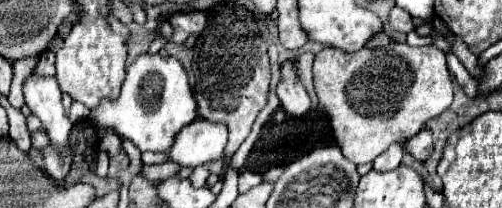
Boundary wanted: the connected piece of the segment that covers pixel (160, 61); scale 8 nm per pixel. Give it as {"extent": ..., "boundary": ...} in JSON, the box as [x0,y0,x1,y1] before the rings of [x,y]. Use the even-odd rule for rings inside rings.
{"extent":[92,53,198,153],"boundary":[[[142,53],[126,71],[118,101],[102,101],[100,107],[92,111],[92,119],[96,125],[116,127],[116,131],[142,153],[166,153],[180,129],[198,119],[198,105],[188,83],[188,73],[176,57]]]}

